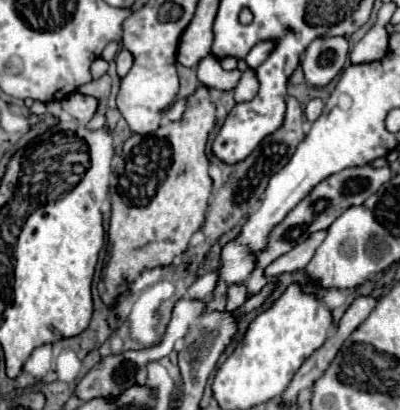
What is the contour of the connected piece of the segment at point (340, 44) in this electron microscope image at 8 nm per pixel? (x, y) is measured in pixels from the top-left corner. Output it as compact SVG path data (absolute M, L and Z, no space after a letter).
M316 38L304 54L302 70L306 82L314 88L328 86L348 62L346 38Z

